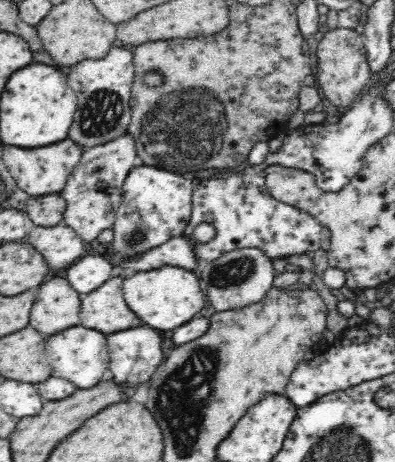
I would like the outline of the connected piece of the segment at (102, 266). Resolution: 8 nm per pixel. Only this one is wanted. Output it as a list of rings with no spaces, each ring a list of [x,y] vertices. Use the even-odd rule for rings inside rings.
[[[97,252],[81,257],[71,264],[66,271],[67,280],[77,292],[93,292],[101,284],[105,284],[111,274],[117,274],[117,270],[103,257],[97,256]]]

